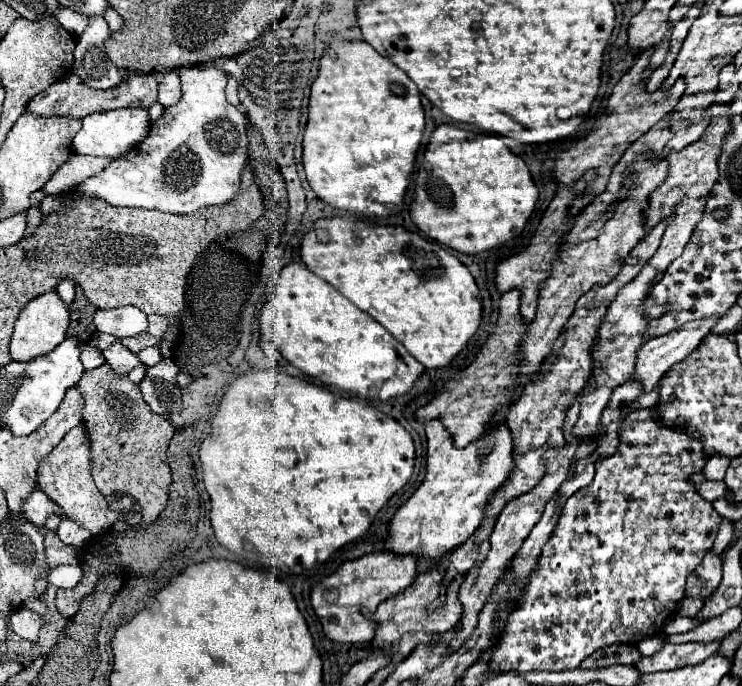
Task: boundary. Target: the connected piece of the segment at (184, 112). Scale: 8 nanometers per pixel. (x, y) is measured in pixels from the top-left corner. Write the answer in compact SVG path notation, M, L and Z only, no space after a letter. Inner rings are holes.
M197 65L181 67L179 79L181 99L175 105L165 107L163 115L151 123L149 137L139 147L133 147L125 155L113 159L103 171L83 181L77 191L89 197L105 199L107 203L117 207L145 207L179 215L193 213L209 205L223 205L237 195L241 185L241 169L247 163L247 119L225 99L227 75L217 65Z

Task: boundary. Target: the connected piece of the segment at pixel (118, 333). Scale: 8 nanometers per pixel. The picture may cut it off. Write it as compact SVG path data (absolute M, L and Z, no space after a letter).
M125 305L119 309L99 309L93 315L93 323L97 331L109 333L117 339L133 337L147 331L147 315L137 313L133 315L133 307Z

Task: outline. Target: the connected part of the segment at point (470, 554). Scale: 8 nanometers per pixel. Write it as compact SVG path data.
M475 531L469 541L453 553L451 563L445 569L443 581L451 581L459 573L467 575L473 567L477 567L477 563L481 563L481 559L485 559L485 551L489 551L489 533Z

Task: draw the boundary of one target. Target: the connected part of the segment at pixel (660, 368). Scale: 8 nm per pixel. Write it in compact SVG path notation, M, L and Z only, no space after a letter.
M711 315L711 317L705 317L705 319L697 319L697 321L689 321L685 325L681 325L677 331L671 331L663 337L655 337L655 339L649 339L649 343L645 343L639 353L637 353L637 361L635 361L635 373L633 373L633 381L639 381L641 383L641 391L643 393L649 393L657 383L659 379L665 375L665 371L679 363L681 359L685 359L699 343L701 339L717 325L717 321L721 319L723 315Z

